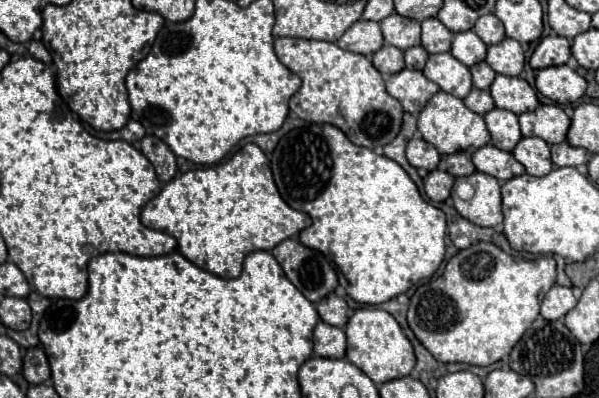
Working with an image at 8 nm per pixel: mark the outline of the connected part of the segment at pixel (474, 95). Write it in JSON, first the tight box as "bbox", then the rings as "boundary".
{"bbox":[463,87,495,115],"boundary":[[[475,87],[471,89],[471,93],[463,101],[471,111],[475,111],[479,115],[485,115],[487,111],[491,111],[495,107],[493,97],[489,95],[489,91],[481,91],[481,89],[475,89]]]}

